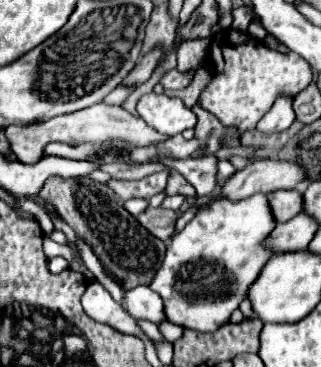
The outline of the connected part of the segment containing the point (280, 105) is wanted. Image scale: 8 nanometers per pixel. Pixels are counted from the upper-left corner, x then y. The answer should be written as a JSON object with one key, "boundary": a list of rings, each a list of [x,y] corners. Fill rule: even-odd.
{"boundary":[[[280,98],[276,100],[276,104],[272,106],[272,110],[268,114],[264,114],[264,118],[258,122],[258,130],[264,134],[272,134],[272,132],[284,132],[292,126],[294,122],[294,110],[292,110],[292,100],[288,98]]]}

